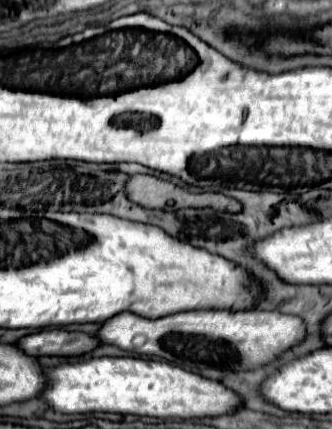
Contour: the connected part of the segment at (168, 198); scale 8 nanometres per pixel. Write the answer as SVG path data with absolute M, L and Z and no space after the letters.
M133 174L127 178L125 194L131 202L137 202L143 208L161 208L161 210L213 208L217 212L229 212L229 214L241 212L241 204L229 196L215 192L191 194L171 182L143 174Z

